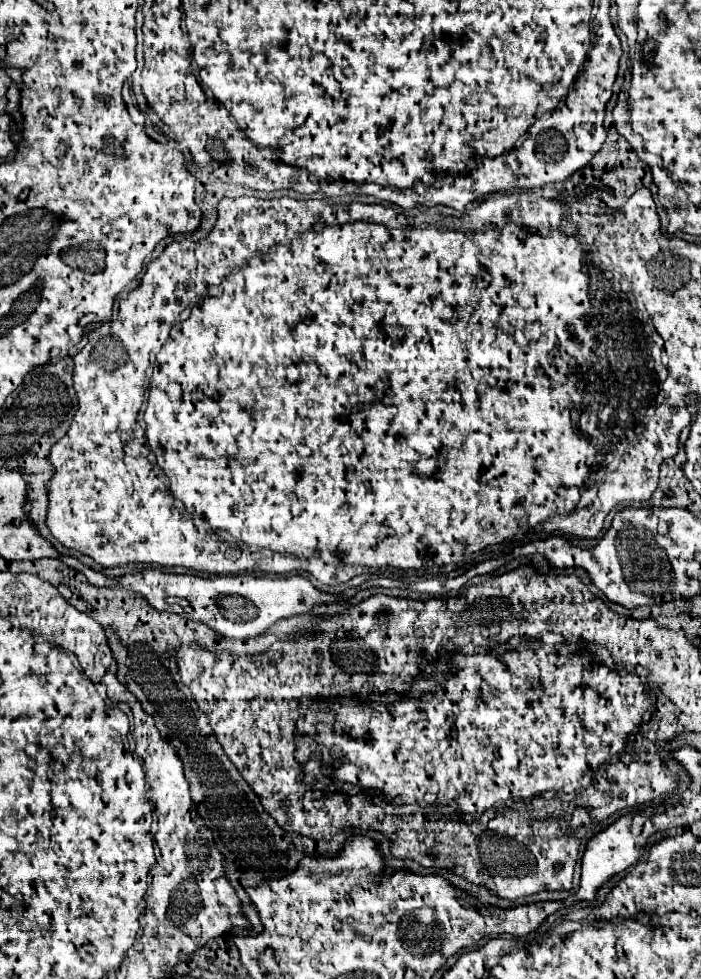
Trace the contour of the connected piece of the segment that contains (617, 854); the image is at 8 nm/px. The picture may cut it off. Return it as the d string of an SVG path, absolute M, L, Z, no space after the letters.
M622 816L618 818L610 828L606 828L604 832L596 834L584 852L584 866L582 866L582 884L578 890L578 898L580 900L596 900L596 892L618 872L624 872L628 866L636 864L640 854L632 852L632 846L636 846L636 842L632 842L632 816Z

